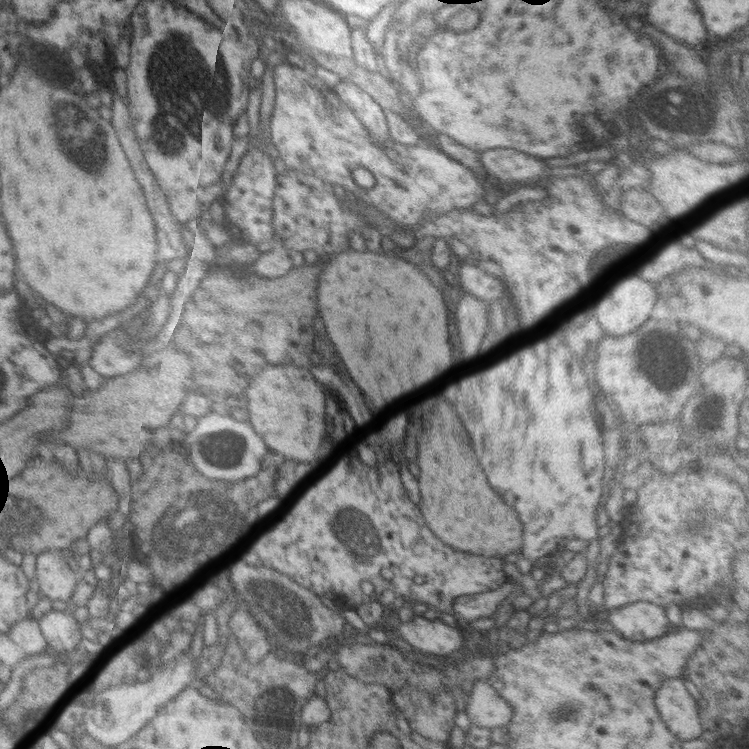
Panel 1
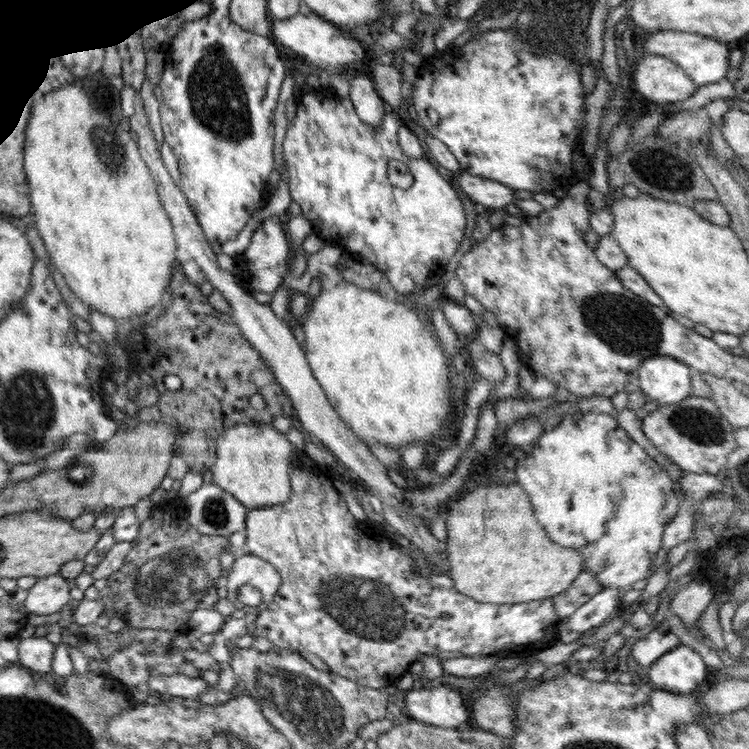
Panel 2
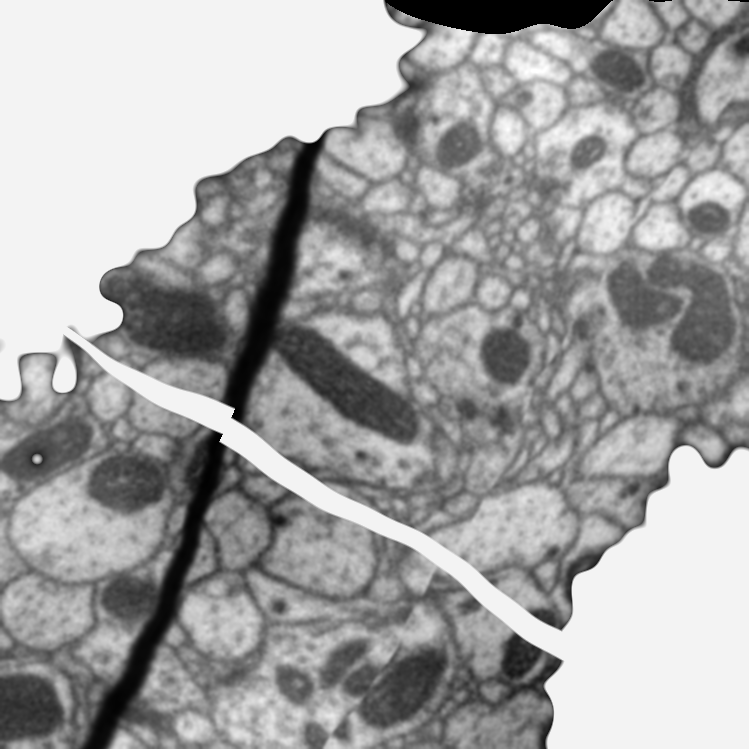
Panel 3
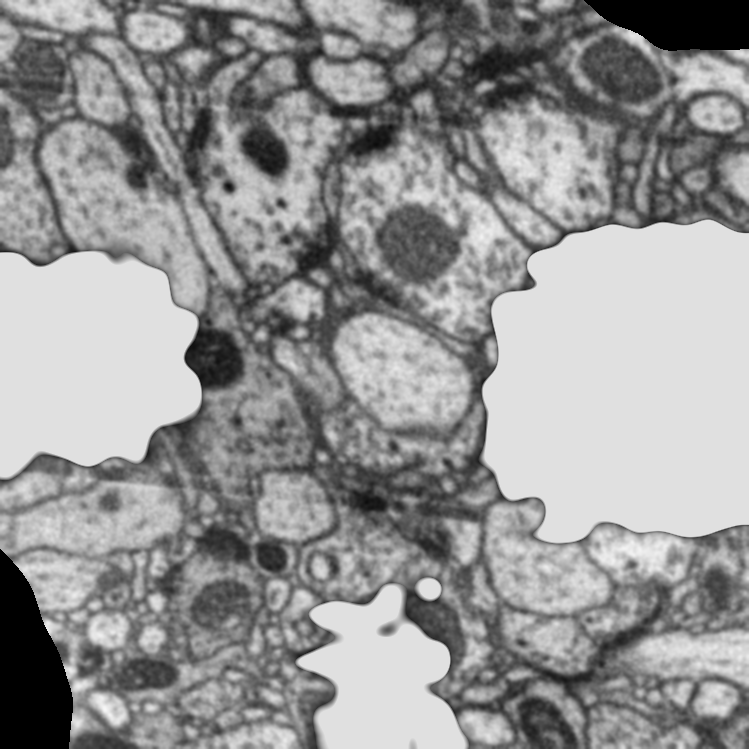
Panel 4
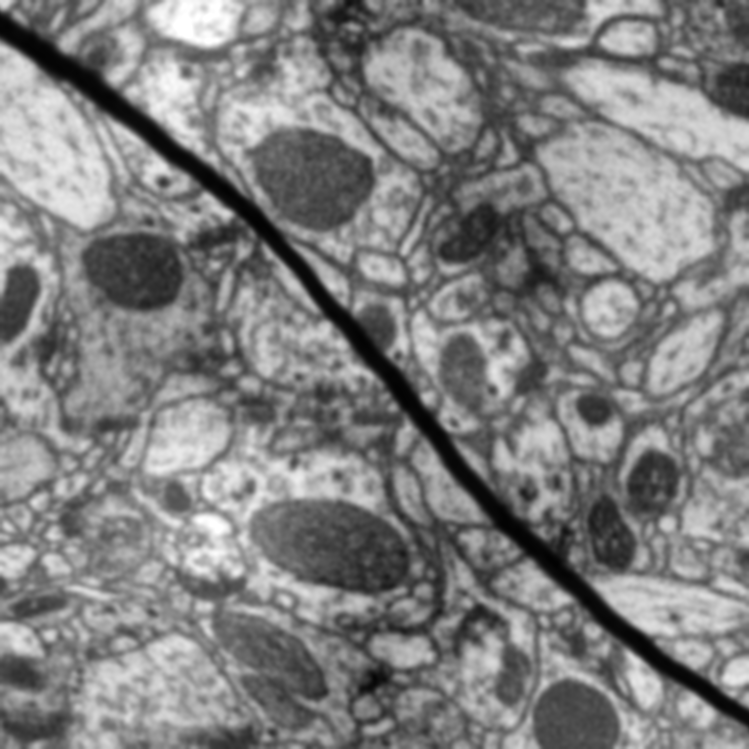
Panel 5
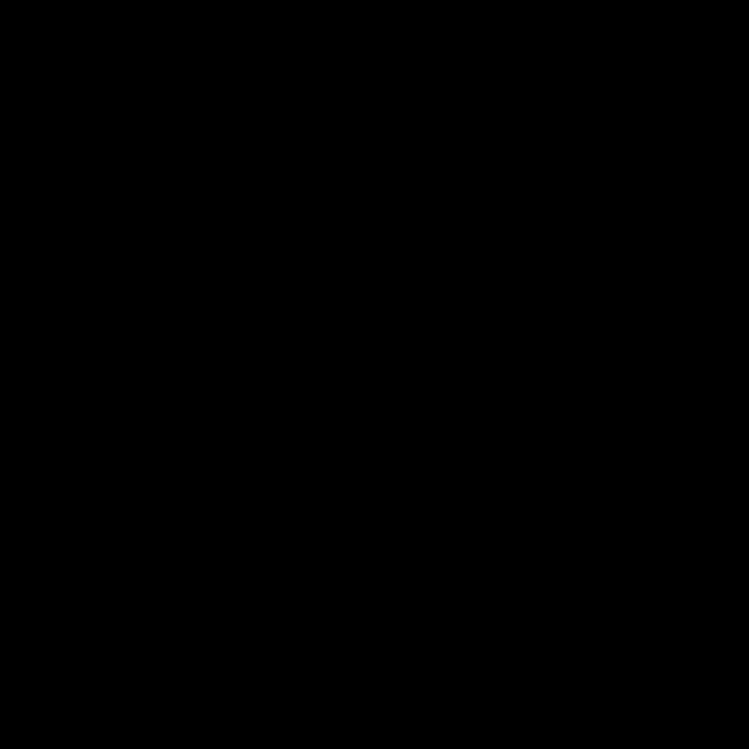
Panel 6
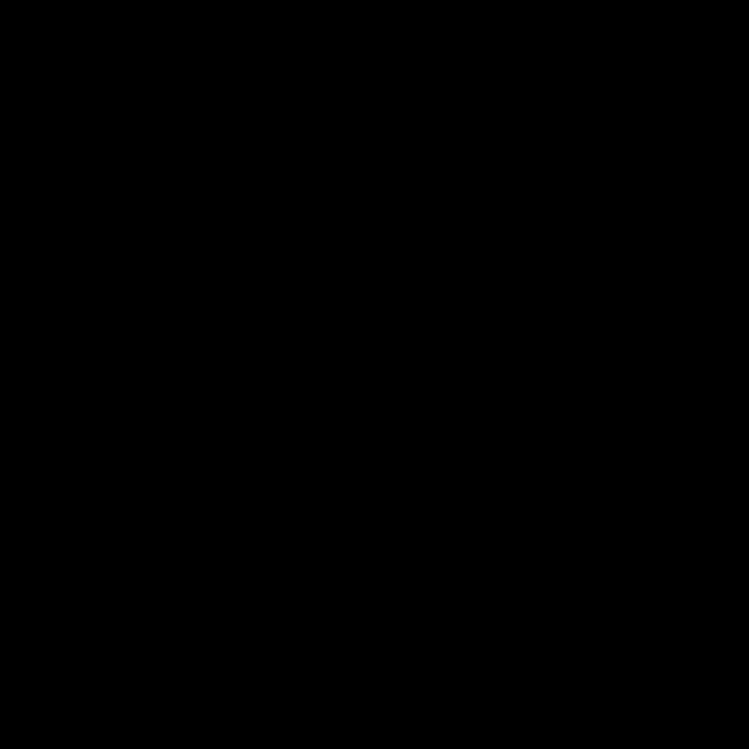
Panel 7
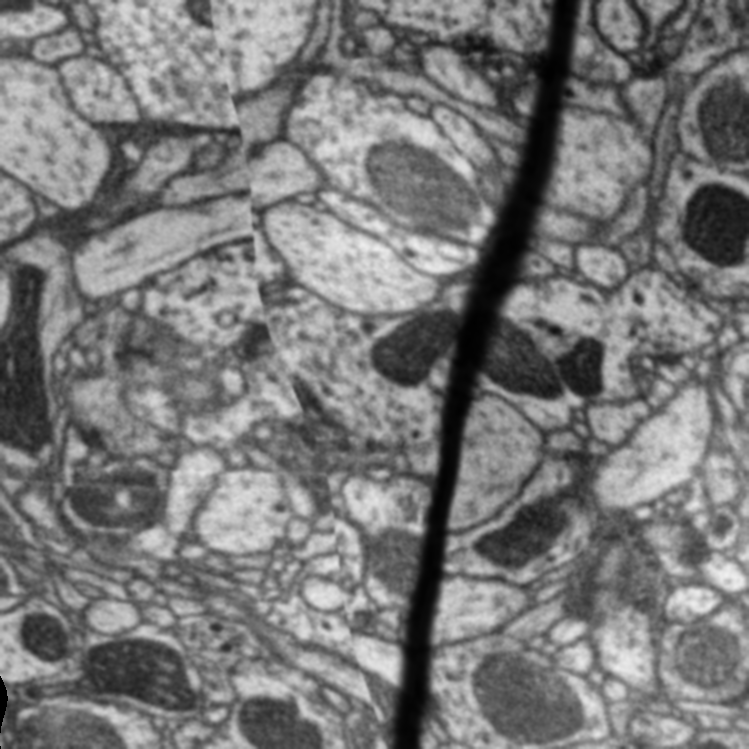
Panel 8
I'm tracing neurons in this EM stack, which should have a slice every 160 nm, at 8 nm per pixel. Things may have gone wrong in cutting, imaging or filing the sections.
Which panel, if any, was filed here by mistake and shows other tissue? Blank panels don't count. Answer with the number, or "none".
3

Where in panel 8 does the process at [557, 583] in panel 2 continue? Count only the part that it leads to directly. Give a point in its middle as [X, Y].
[464, 468]

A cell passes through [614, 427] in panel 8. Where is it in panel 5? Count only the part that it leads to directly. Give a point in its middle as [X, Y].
[595, 431]

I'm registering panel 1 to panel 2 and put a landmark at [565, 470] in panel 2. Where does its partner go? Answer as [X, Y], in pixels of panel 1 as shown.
[503, 394]

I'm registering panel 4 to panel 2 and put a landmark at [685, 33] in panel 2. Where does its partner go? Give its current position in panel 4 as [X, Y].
[746, 66]

